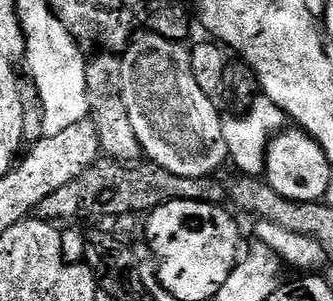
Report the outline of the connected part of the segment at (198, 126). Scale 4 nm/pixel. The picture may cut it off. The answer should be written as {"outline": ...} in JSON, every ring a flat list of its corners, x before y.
{"outline":[[146,31,143,35,135,34,127,42,120,55,120,89,125,108,128,109,129,120,139,138,142,155,147,160,164,169,168,173,176,173,180,177,196,177,205,179,213,176,220,167,228,163,228,154,224,133,222,132,223,116,218,115,219,104,211,96,196,85,196,77,192,73,190,53,181,42,164,38,161,33,154,35]]}

